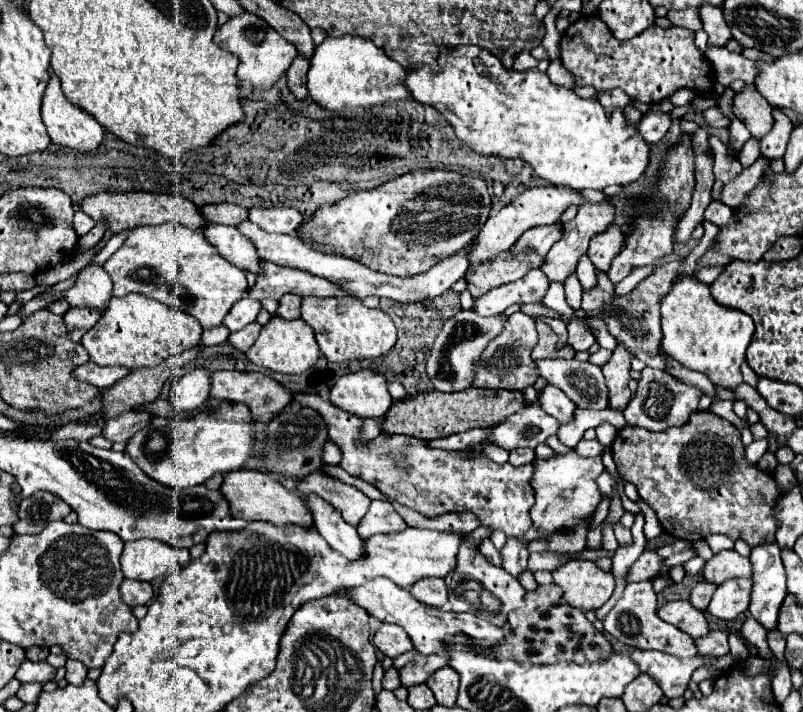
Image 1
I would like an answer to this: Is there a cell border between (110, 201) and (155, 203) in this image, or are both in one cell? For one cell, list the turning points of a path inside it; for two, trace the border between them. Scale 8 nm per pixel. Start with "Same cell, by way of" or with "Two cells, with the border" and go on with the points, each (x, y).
Same cell, by way of (135, 205)

